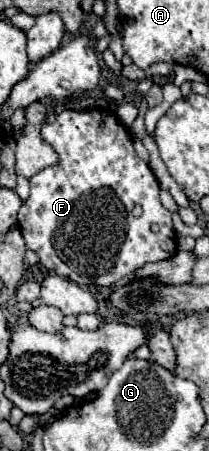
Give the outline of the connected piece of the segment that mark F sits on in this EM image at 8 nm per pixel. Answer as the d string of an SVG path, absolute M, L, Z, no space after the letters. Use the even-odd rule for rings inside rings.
M91 108L91 110L63 110L53 124L43 124L41 128L41 136L47 144L51 144L55 148L55 152L59 154L59 164L51 166L51 168L45 168L41 172L37 172L29 182L31 182L31 196L23 202L21 210L19 210L19 228L21 228L21 234L25 238L25 244L27 248L35 250L37 256L39 256L39 262L47 268L47 270L53 270L57 272L59 276L65 276L73 282L77 282L79 286L113 286L117 284L121 278L127 278L131 276L135 270L139 270L143 264L147 262L161 262L161 260L167 260L171 258L175 252L177 252L177 244L175 244L175 232L173 232L173 226L171 226L171 212L161 204L159 200L159 182L155 178L155 174L149 170L147 162L143 162L135 148L133 148L133 138L129 134L129 130L119 122L117 114L111 112L111 110L105 110L105 108ZM135 206L141 206L141 216L133 216L133 208Z

